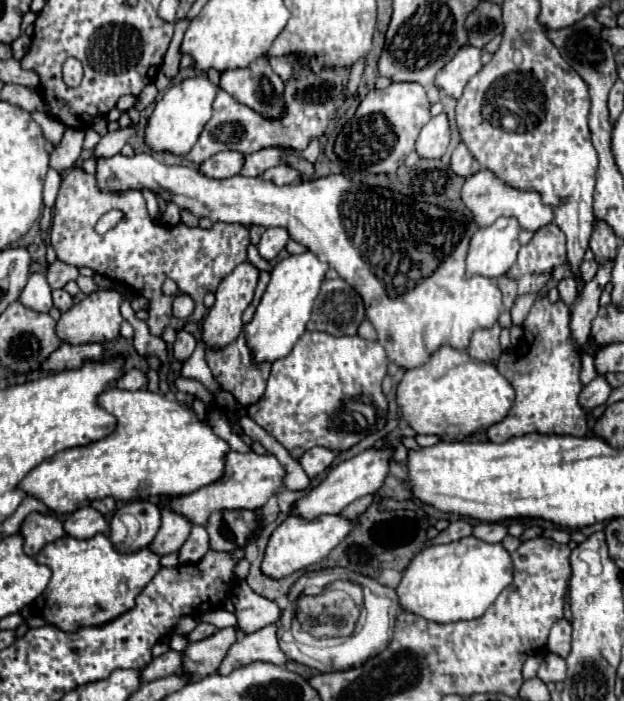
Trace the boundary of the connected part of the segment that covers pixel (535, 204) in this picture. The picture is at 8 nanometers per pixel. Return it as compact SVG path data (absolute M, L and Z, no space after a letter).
M480 169L476 175L466 179L466 183L460 191L460 199L472 211L478 227L488 227L498 217L514 217L520 223L520 229L536 231L536 229L554 221L554 211L548 205L542 205L538 193L516 191L516 189L504 185L500 179L496 179L488 169Z

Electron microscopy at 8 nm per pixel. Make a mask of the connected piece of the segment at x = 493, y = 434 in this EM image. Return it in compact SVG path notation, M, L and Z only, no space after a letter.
M544 297L534 301L530 307L530 313L522 325L528 353L502 369L502 375L516 391L516 399L508 417L486 431L490 441L504 443L510 437L534 431L542 435L588 435L586 411L578 405L578 393L582 391L582 383L578 379L580 353L572 345L568 323L570 309L562 301L552 305Z

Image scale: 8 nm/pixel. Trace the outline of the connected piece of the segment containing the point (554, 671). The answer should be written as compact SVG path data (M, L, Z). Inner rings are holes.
M548 653L538 669L538 677L544 683L558 683L566 679L566 661L554 653Z

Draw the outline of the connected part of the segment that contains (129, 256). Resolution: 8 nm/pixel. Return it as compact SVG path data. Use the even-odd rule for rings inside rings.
M74 167L62 179L54 221L52 221L52 247L58 261L74 267L90 267L104 277L124 283L134 293L142 293L150 301L150 319L146 321L152 335L162 335L166 325L182 329L188 321L200 321L206 315L204 295L216 291L220 281L234 271L236 265L246 261L246 249L250 243L248 229L244 225L214 223L212 229L190 229L184 223L174 227L164 227L162 223L150 219L146 201L141 191L126 191L122 195L102 193L96 187L96 177ZM112 209L126 213L126 219L104 235L94 231L96 221ZM164 279L172 279L178 285L178 295L188 293L196 301L196 309L190 317L178 319L172 315L172 297L162 293Z

